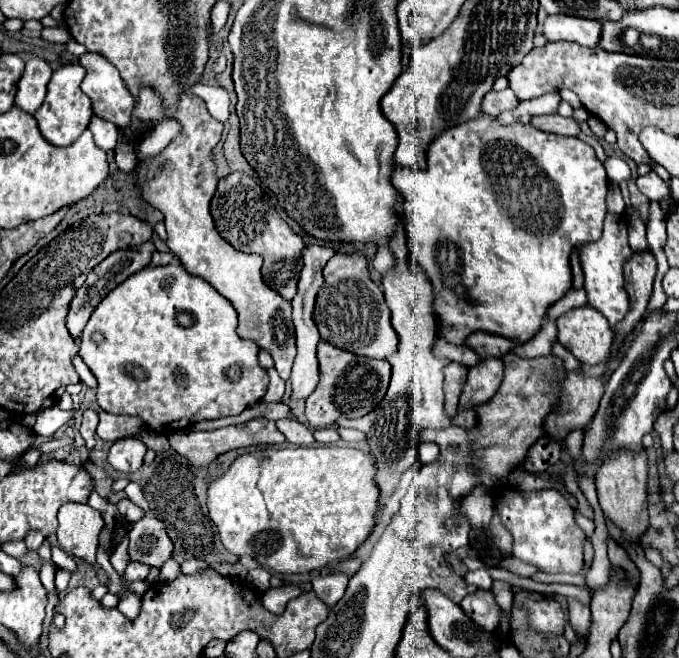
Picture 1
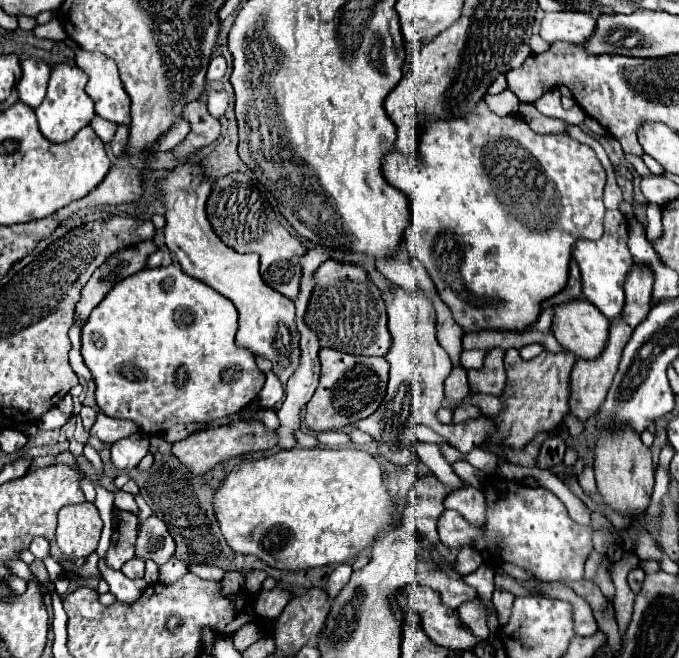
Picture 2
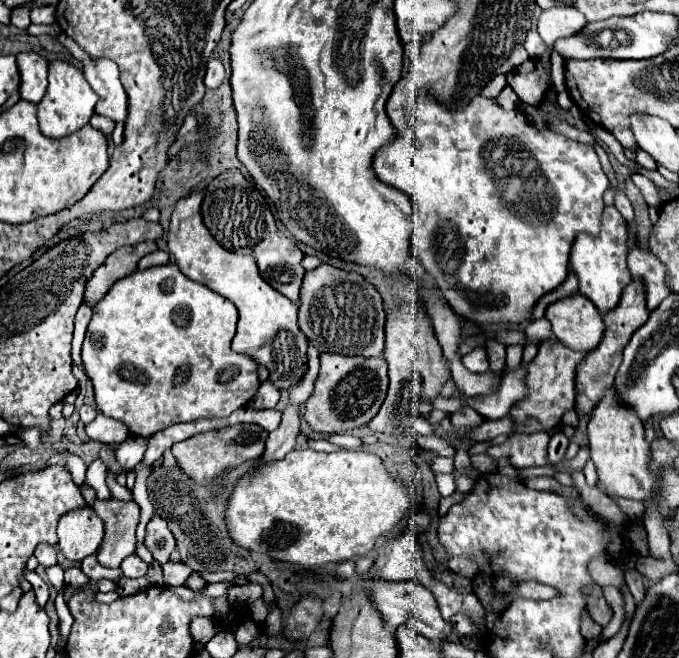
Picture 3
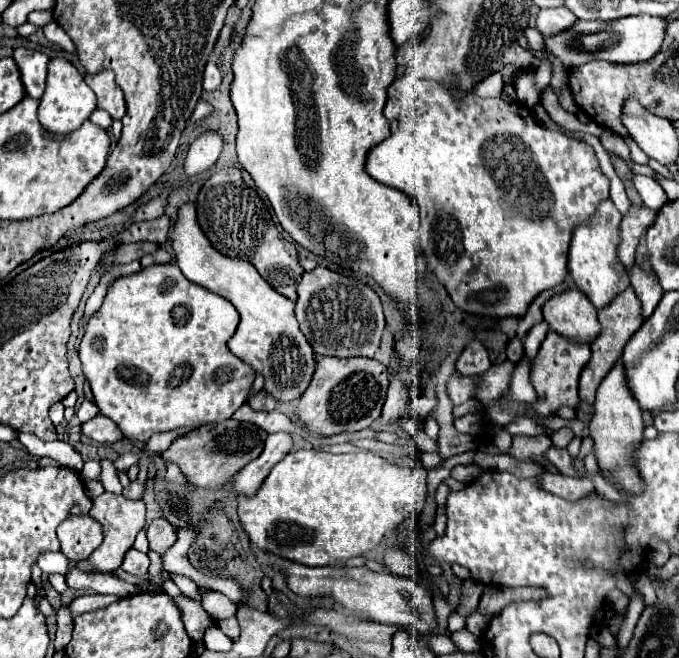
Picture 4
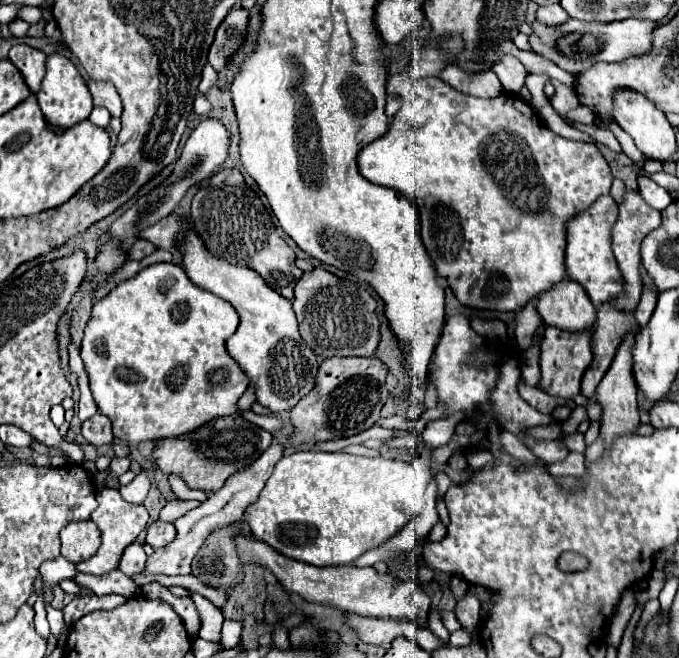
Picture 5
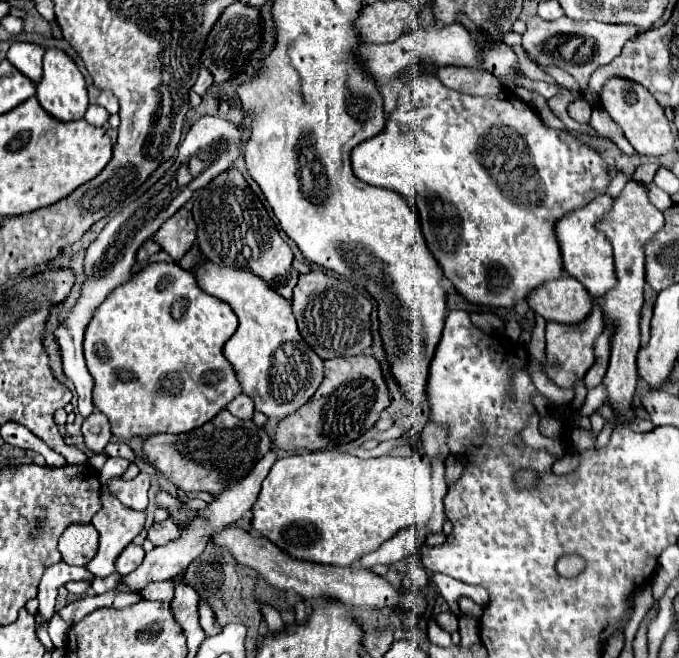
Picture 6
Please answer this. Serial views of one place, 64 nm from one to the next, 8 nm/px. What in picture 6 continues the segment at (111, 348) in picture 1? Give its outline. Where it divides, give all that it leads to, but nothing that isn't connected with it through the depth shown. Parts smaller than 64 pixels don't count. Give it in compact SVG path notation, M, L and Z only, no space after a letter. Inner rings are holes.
M174 262L148 264L130 282L114 288L100 304L84 336L86 366L94 378L94 406L108 416L112 434L128 440L156 432L190 432L224 410L226 404L242 392L232 366L222 354L224 342L236 328L238 318L232 308L206 294L194 274Z

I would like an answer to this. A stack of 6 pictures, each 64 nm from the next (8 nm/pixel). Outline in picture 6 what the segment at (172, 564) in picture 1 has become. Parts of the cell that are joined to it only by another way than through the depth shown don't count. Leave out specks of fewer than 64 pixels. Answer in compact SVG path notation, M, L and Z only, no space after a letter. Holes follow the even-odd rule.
M204 598L199 600L199 620L200 626L204 628L204 632L208 632L208 636L216 634L216 624L214 624L214 614L212 610L204 604Z

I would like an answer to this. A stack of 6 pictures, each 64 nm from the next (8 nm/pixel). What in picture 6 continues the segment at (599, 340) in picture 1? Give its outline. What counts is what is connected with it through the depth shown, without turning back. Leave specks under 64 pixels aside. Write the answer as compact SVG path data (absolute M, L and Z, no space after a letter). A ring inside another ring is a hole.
M572 276L548 280L528 294L530 308L548 322L580 322L592 310L588 290Z

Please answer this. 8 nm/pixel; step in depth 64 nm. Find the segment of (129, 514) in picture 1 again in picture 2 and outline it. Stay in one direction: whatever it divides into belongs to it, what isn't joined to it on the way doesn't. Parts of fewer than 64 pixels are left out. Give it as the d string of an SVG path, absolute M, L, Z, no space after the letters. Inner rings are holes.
M118 490L118 492L116 492L116 506L122 508L122 510L126 510L126 512L138 514L138 506L136 506L136 502L134 502L134 496L128 494L128 492L124 492L124 490Z

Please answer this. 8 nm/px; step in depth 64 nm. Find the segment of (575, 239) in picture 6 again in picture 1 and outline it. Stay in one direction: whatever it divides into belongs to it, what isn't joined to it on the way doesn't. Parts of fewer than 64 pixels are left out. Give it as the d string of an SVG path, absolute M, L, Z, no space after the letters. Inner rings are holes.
M606 214L604 218L604 234L596 242L588 242L578 246L580 264L584 272L584 290L588 294L588 304L602 312L610 326L616 326L624 314L628 312L628 294L624 290L624 276L622 268L626 260L632 256L632 250L628 246L628 234L626 234L626 218L618 214Z

